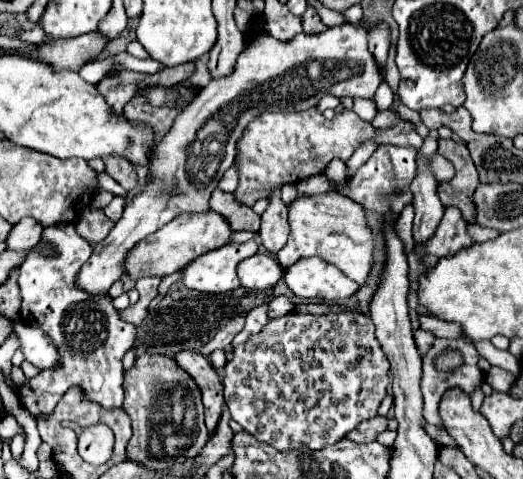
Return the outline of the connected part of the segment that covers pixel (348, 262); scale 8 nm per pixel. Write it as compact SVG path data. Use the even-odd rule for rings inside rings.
M337 191L313 197L297 197L289 205L289 225L291 225L289 241L277 253L279 263L283 267L291 267L303 257L321 255L331 265L339 267L349 279L353 279L359 285L365 285L369 271L373 267L375 241L361 205L339 195Z

